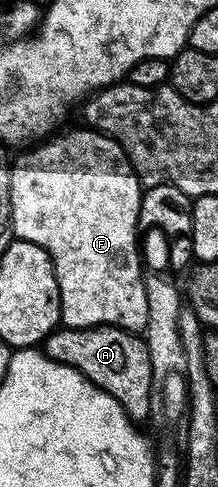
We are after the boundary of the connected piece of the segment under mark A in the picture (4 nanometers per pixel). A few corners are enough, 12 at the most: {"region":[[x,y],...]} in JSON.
{"region":[[60,326],[50,359],[77,368],[132,421],[150,413],[148,344],[121,327]]}

